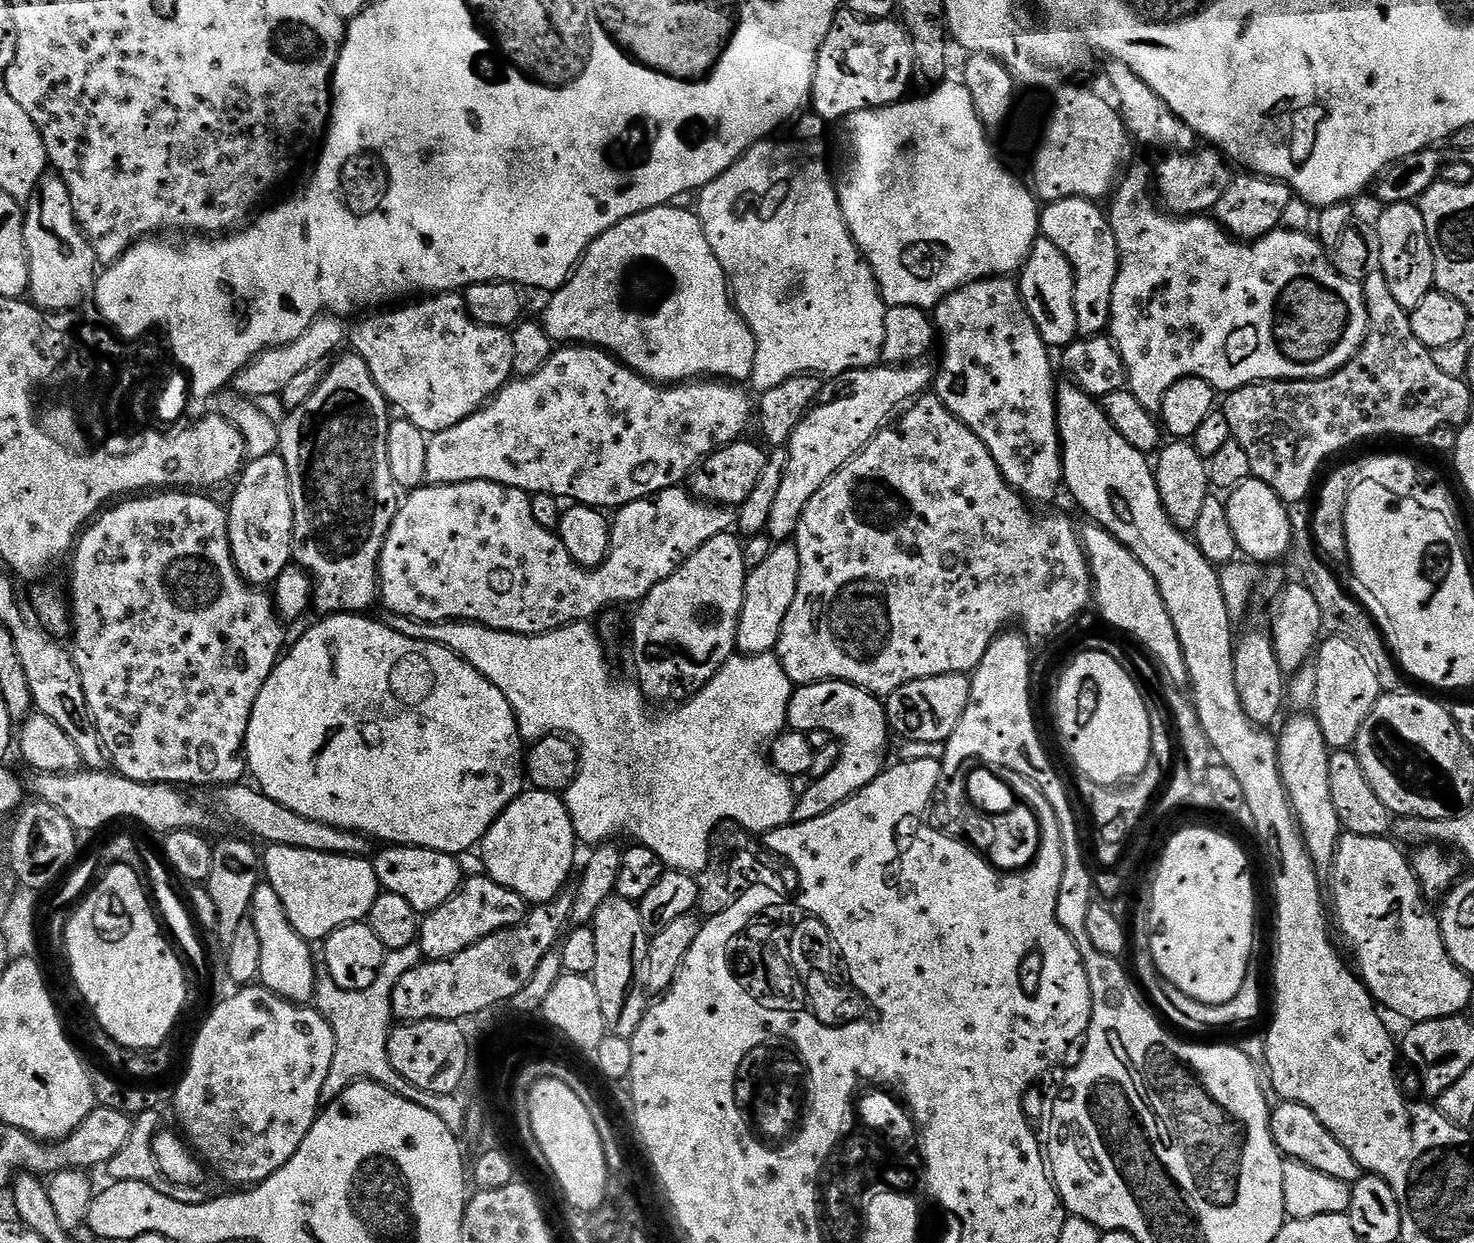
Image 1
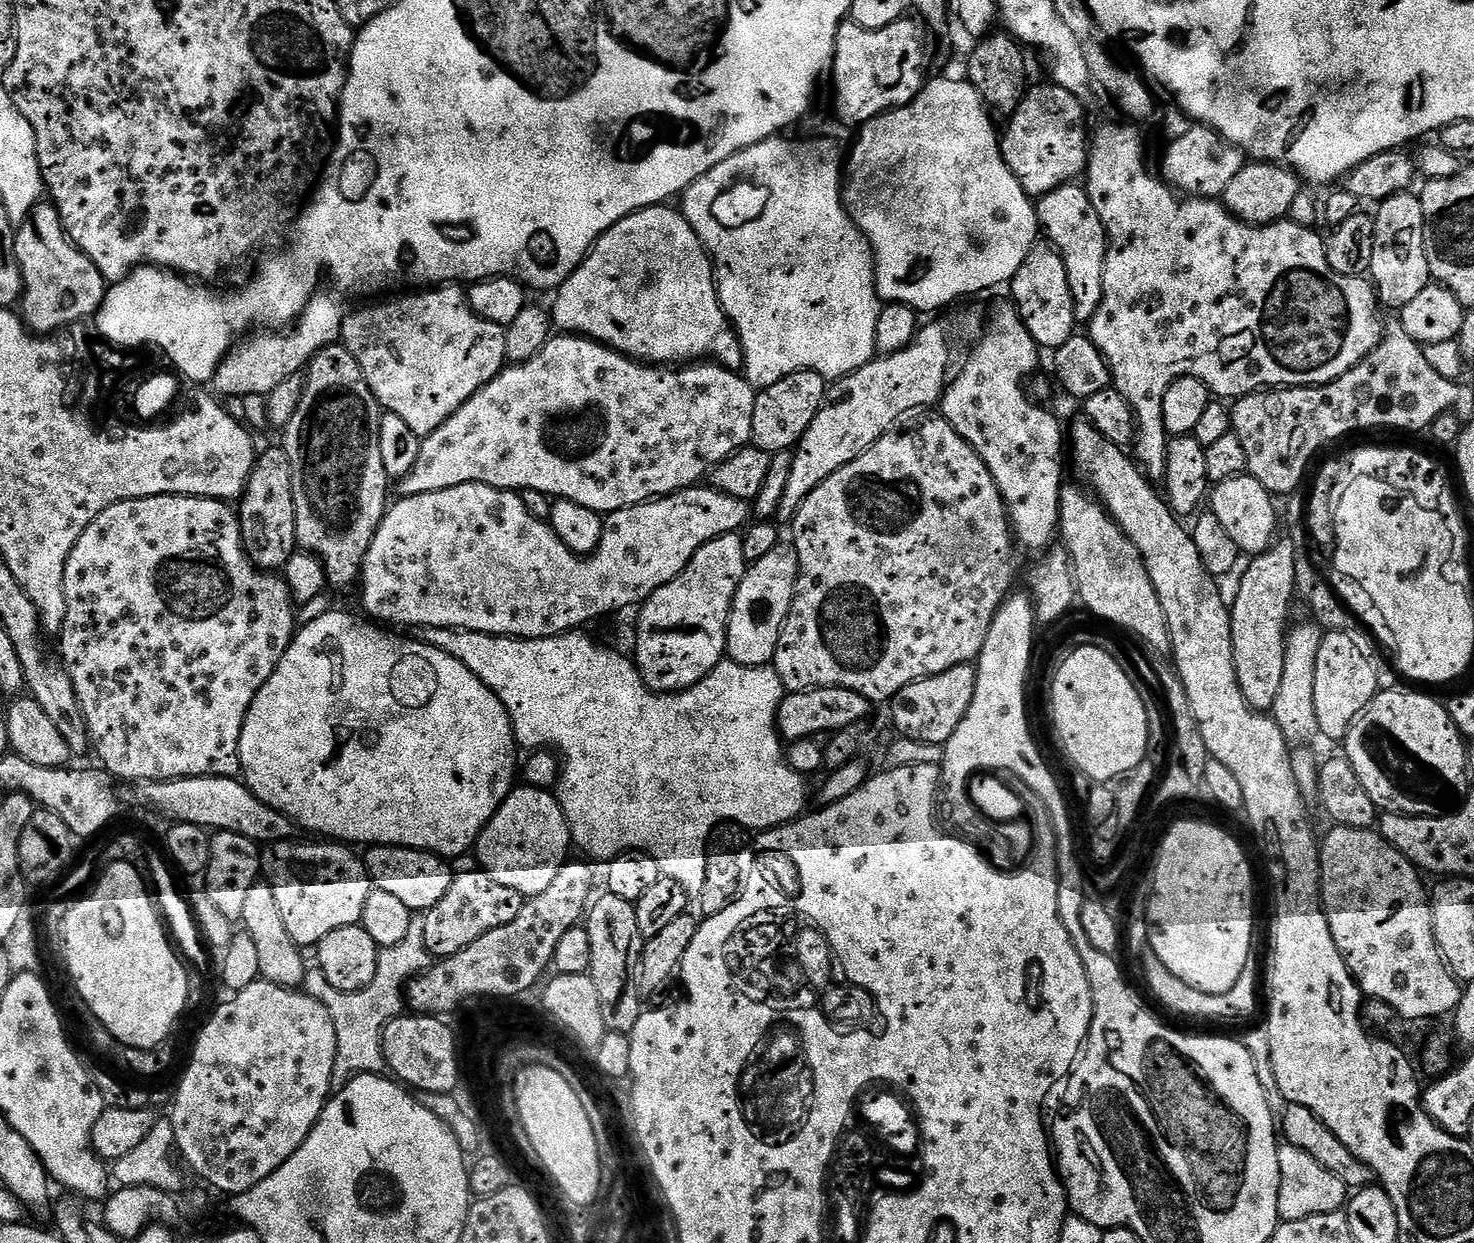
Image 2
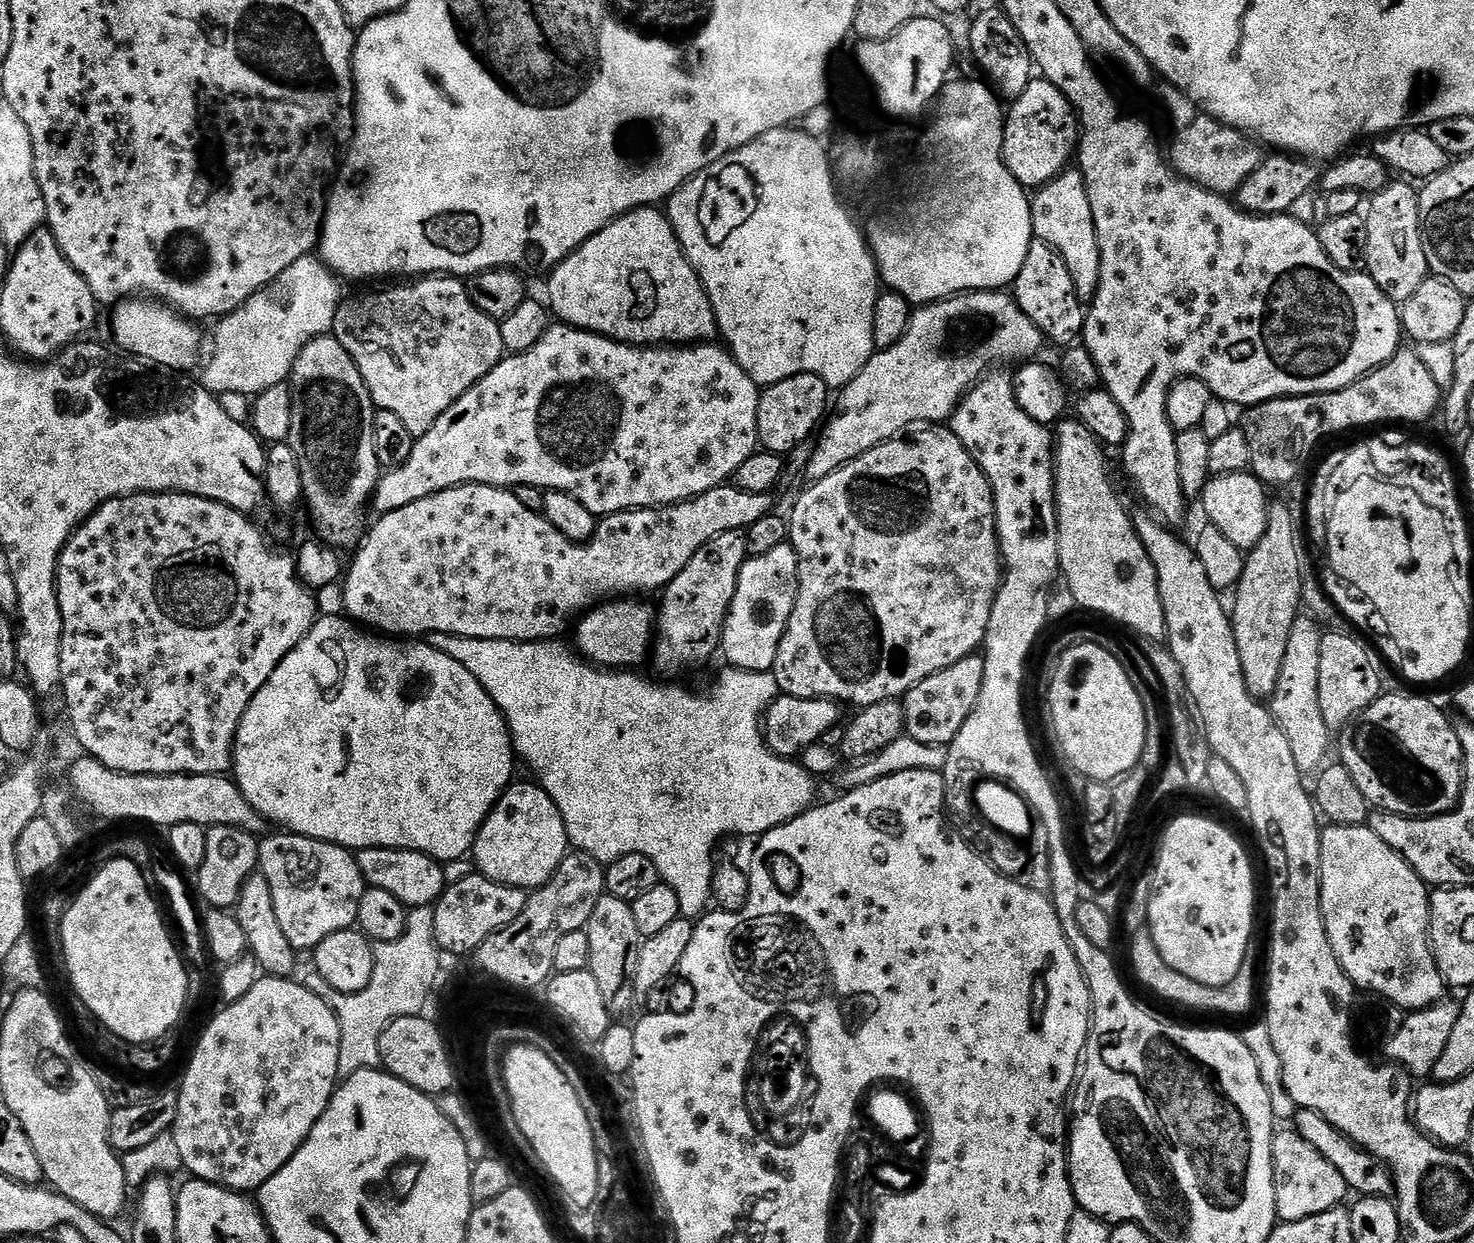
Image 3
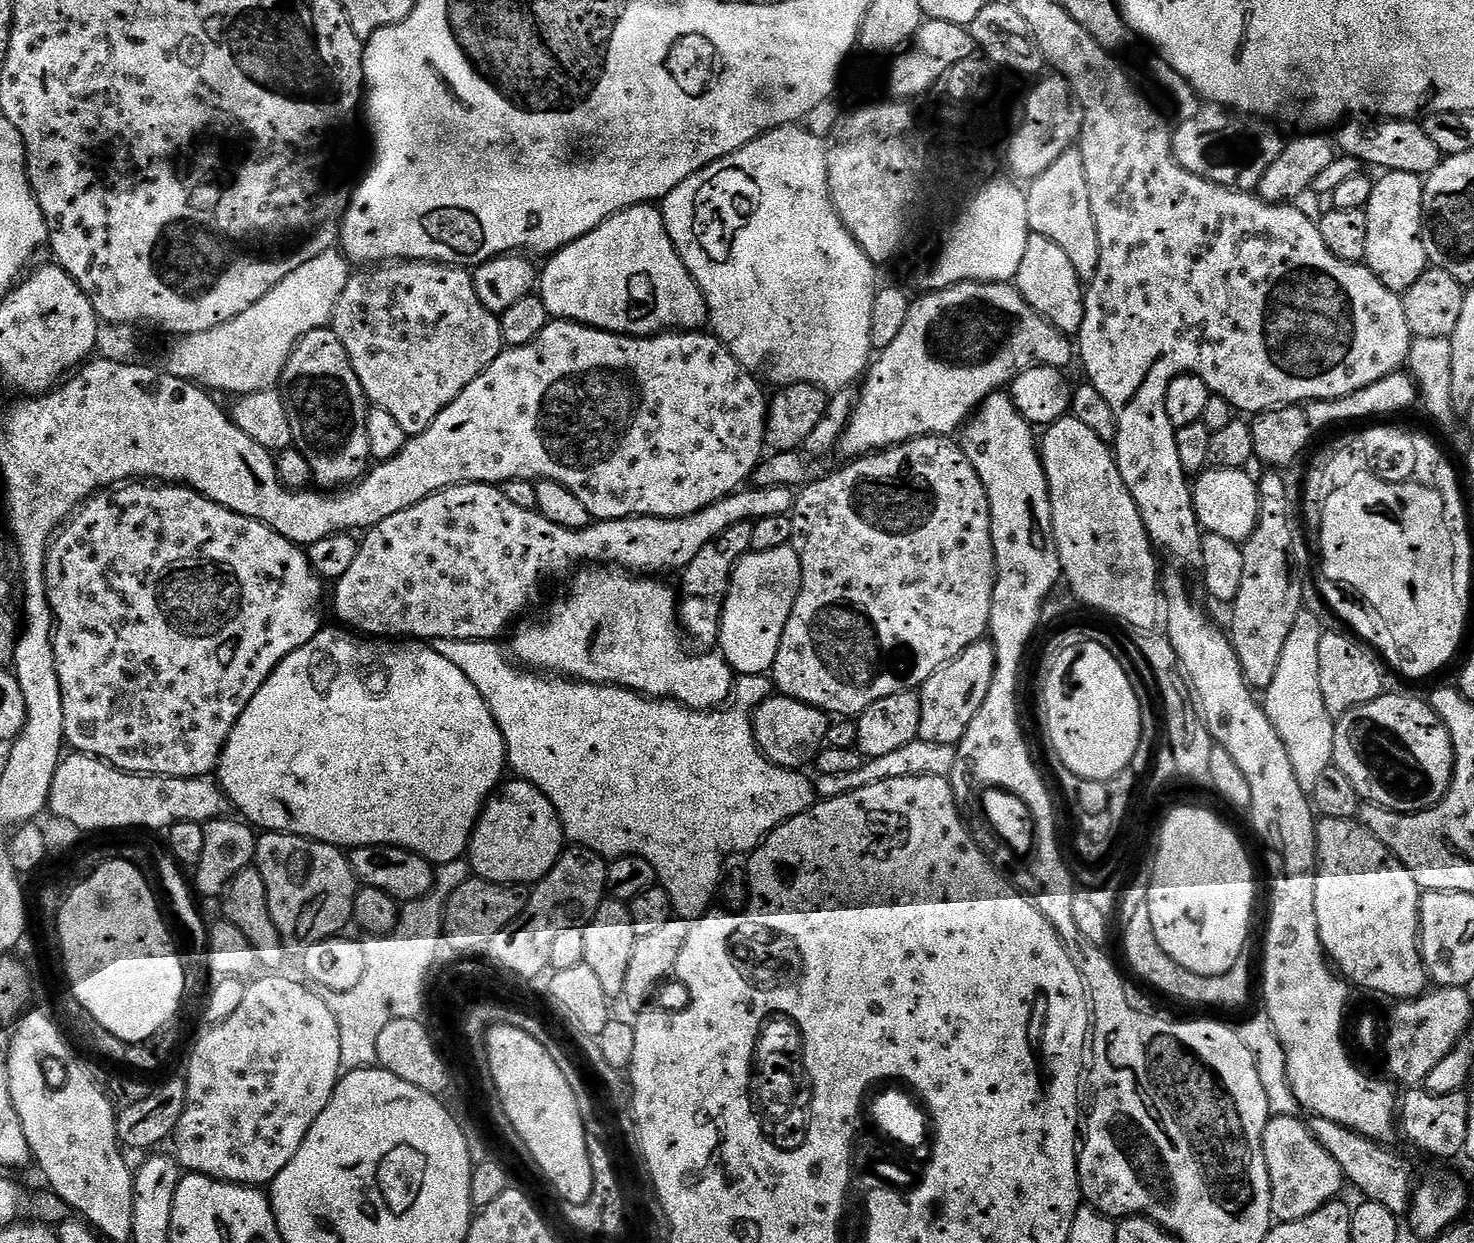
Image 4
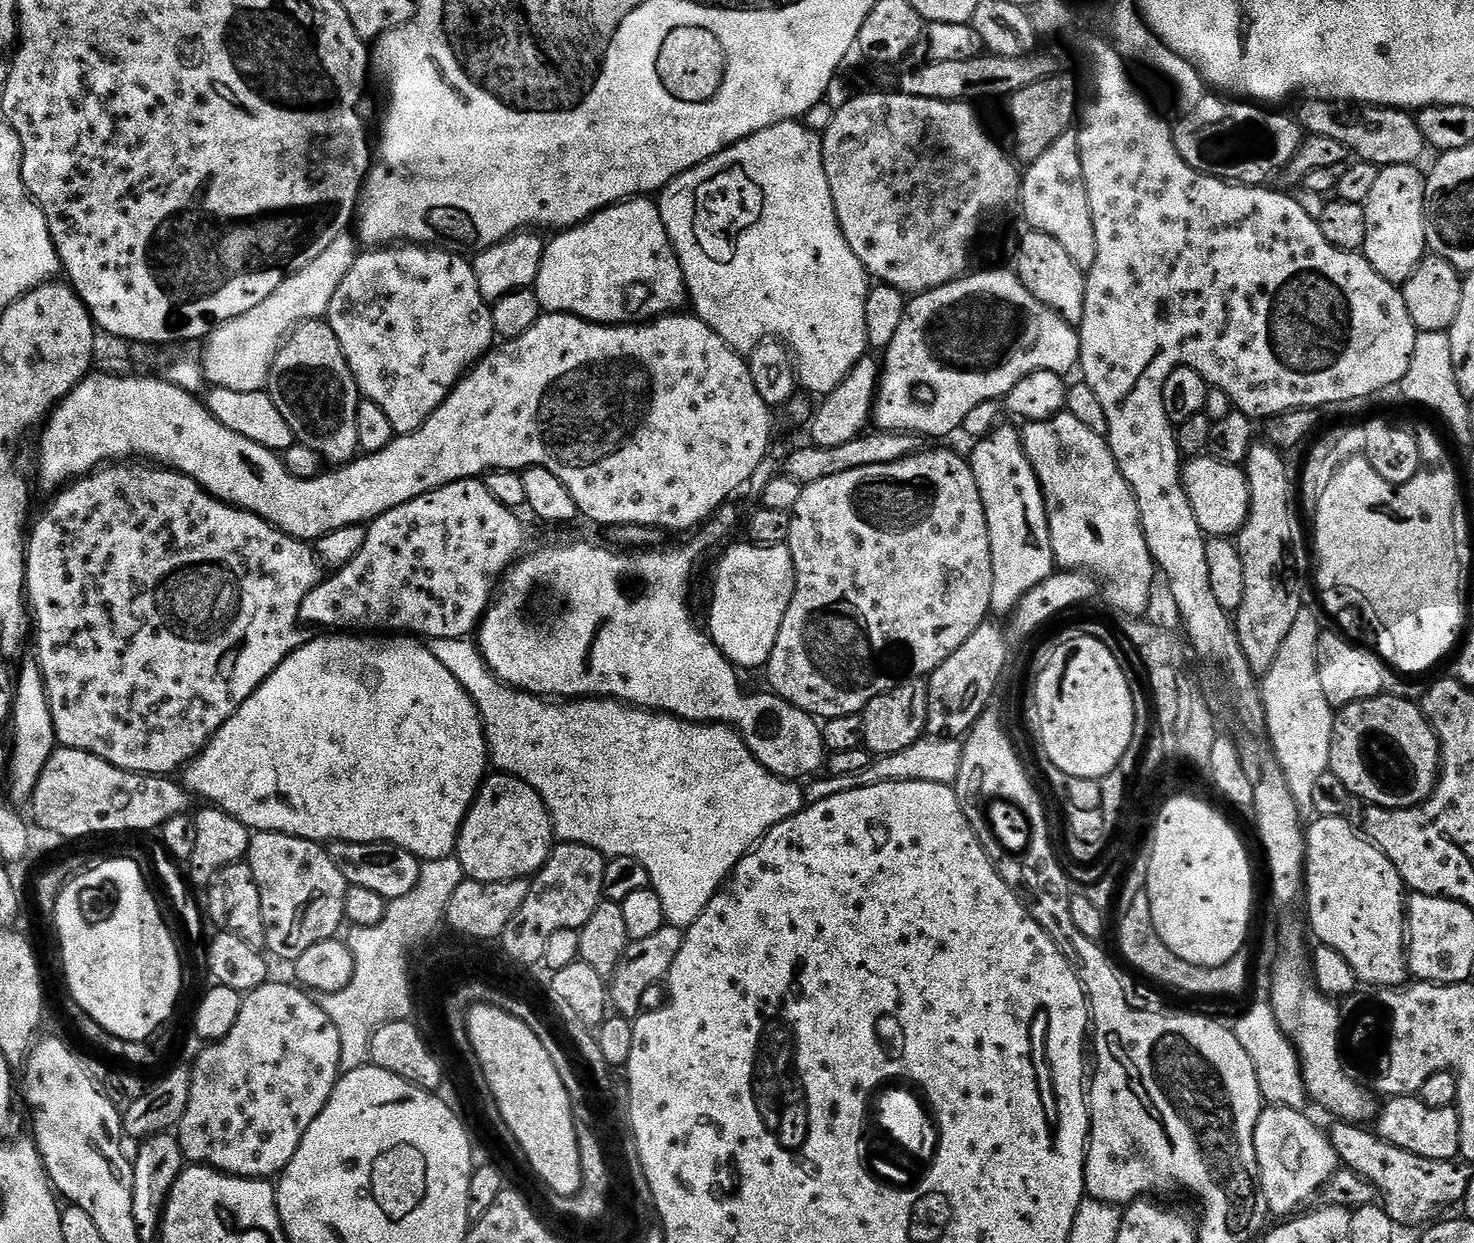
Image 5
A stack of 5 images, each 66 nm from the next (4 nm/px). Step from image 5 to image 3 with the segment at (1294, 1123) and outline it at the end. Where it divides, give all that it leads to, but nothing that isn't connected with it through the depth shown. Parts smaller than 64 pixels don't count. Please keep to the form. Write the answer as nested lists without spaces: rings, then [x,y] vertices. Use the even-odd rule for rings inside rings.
[[[1294,1130],[1277,1131],[1272,1137],[1272,1161],[1274,1162],[1274,1198],[1276,1218],[1281,1224],[1302,1222],[1302,1218],[1314,1218],[1314,1214],[1326,1214],[1326,1210],[1341,1207],[1350,1196],[1346,1178],[1306,1142]]]

